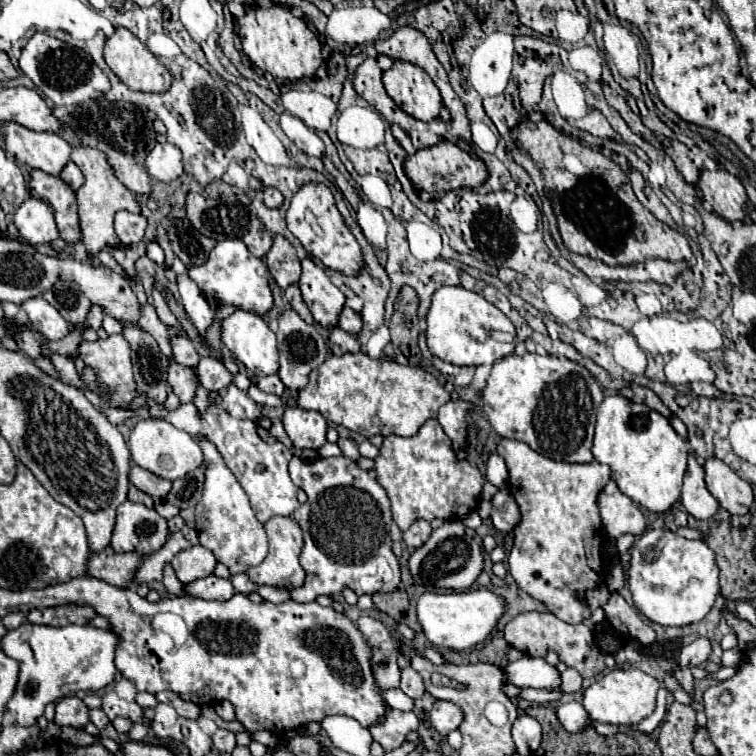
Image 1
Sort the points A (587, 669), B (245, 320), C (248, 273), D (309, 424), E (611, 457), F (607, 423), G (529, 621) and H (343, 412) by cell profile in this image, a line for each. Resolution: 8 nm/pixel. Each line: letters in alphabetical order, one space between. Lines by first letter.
A G
B
C
D
E F
H

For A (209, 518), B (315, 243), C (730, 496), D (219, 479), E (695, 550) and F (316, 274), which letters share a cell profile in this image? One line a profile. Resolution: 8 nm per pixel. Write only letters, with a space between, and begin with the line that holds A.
A D
B
C
E
F

